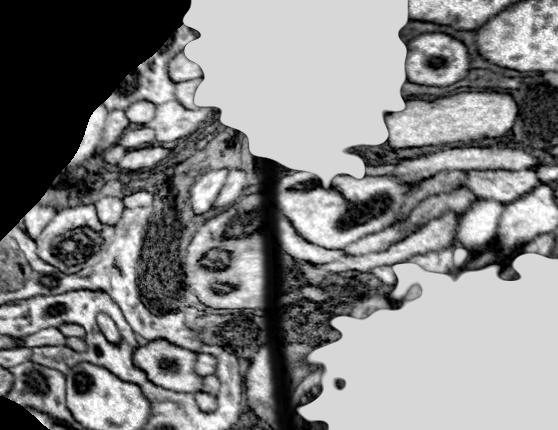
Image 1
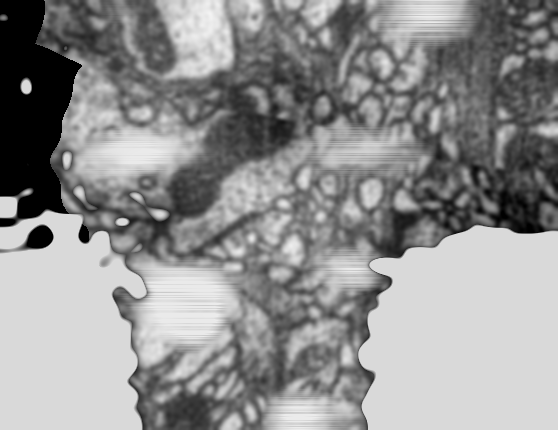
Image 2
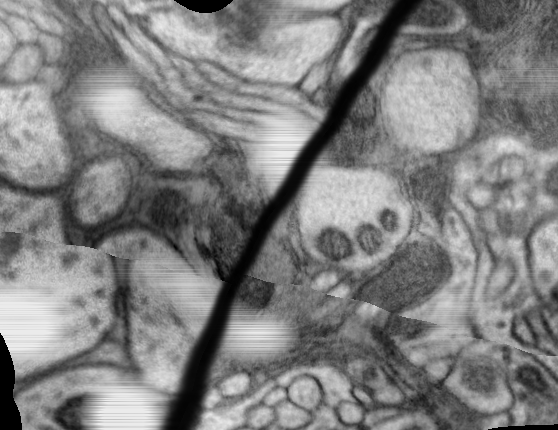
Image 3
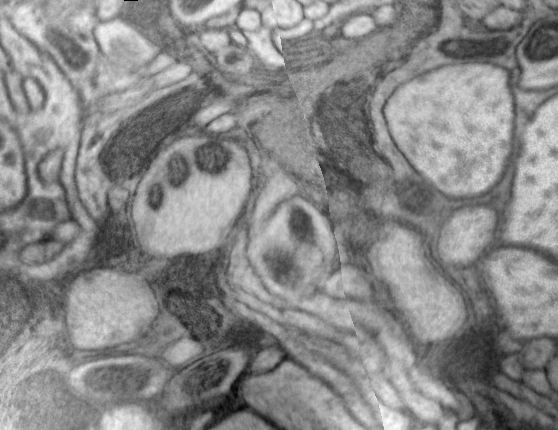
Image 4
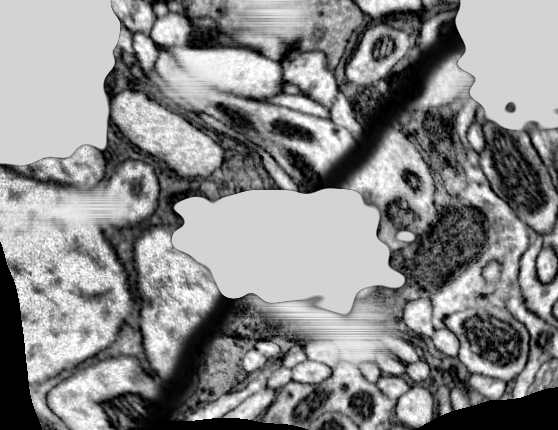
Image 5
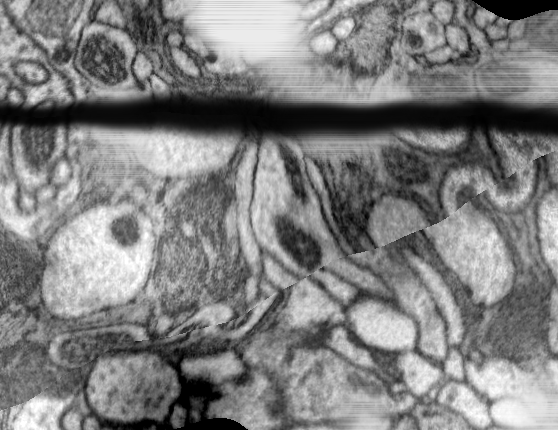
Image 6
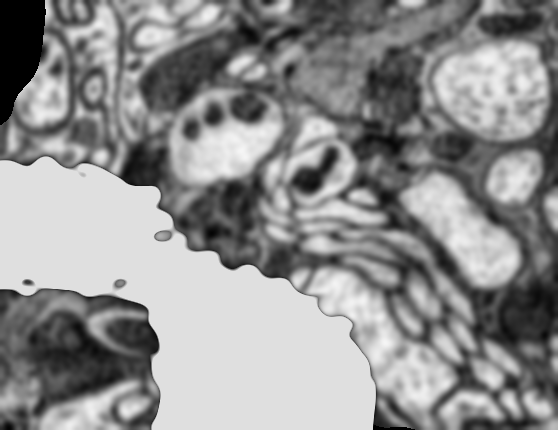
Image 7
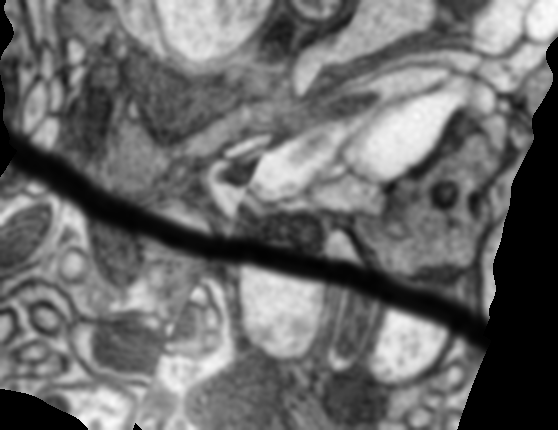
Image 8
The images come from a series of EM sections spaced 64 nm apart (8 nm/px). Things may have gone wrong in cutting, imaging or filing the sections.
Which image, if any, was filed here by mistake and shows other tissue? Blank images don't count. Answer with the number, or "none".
2

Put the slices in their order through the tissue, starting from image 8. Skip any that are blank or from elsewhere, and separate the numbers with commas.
8, 5, 6, 1, 3, 4, 7

